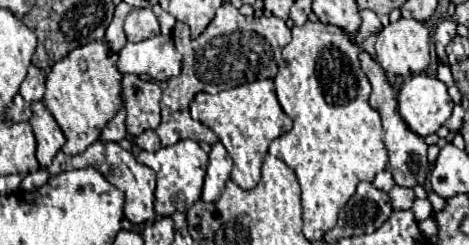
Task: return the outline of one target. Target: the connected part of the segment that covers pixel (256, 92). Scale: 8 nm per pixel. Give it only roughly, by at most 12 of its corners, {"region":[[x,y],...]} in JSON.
{"region":[[272,79],[198,93],[194,120],[252,189],[268,145],[292,127]]}

